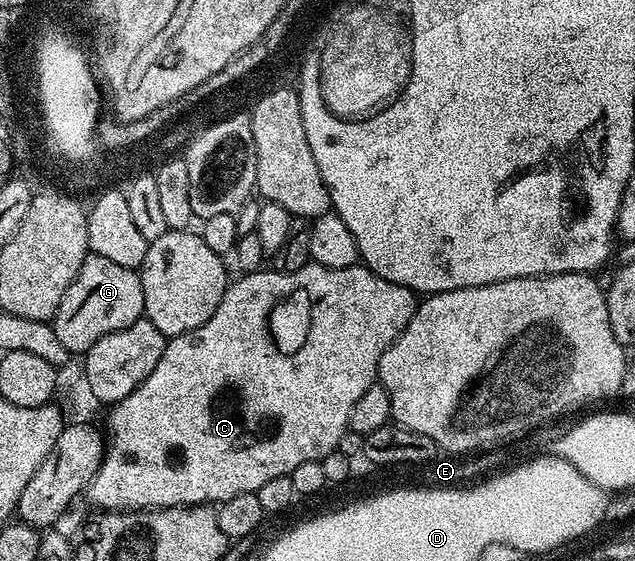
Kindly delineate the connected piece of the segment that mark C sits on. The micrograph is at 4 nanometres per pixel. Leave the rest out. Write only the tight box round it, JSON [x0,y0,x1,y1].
[86,263,418,511]

